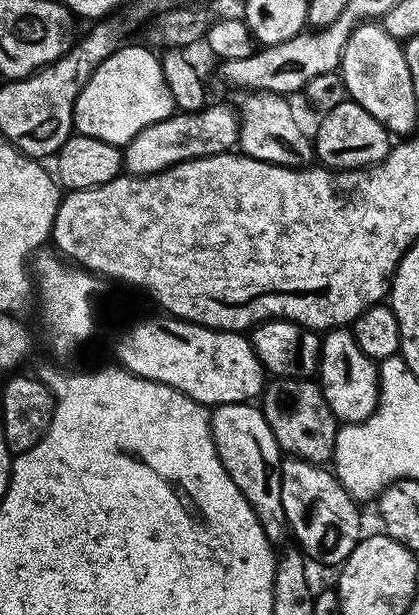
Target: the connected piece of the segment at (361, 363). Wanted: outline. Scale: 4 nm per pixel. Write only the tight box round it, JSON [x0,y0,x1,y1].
[319,327,381,424]

